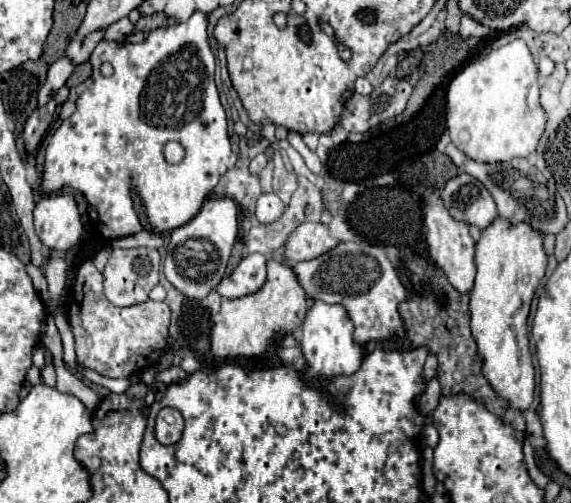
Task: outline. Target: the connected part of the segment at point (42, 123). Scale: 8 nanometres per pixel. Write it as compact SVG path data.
M60 88L56 92L56 96L46 106L36 108L30 114L30 118L26 120L24 130L22 130L22 138L24 138L24 144L26 144L26 152L34 152L39 147L43 136L50 128L50 122L54 118L56 106L58 104L64 104L66 102L66 96L68 96L68 88Z

